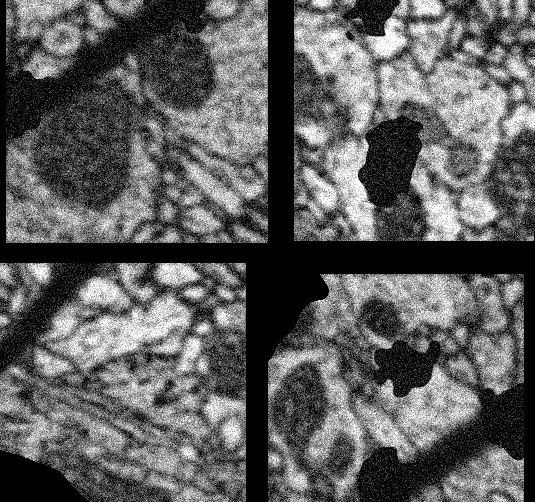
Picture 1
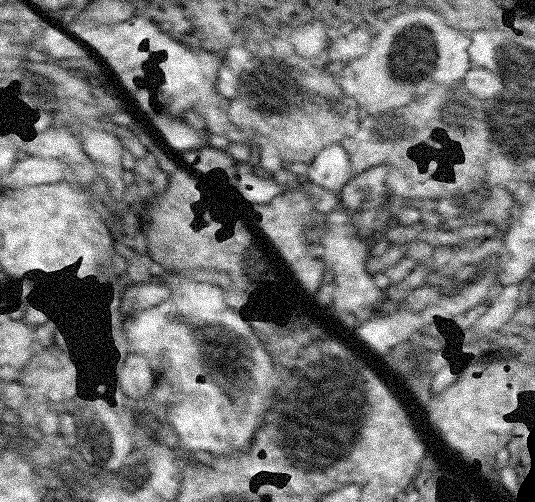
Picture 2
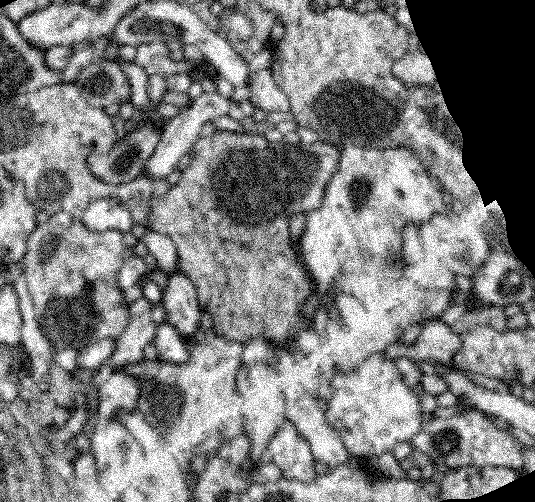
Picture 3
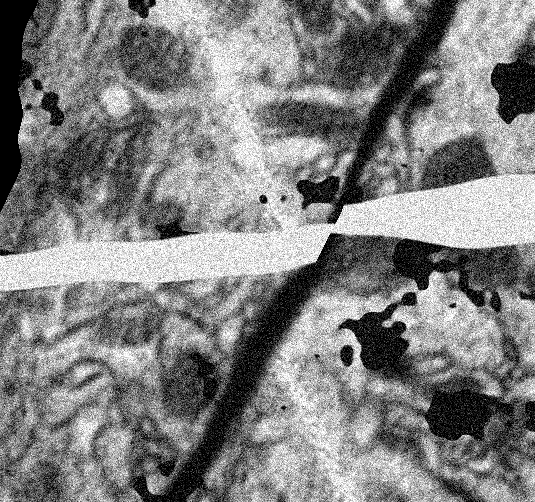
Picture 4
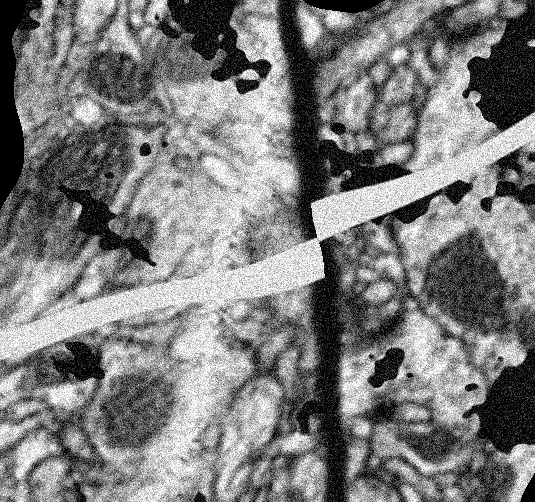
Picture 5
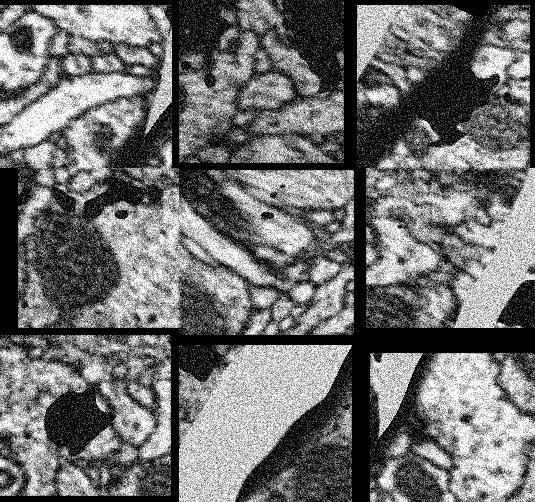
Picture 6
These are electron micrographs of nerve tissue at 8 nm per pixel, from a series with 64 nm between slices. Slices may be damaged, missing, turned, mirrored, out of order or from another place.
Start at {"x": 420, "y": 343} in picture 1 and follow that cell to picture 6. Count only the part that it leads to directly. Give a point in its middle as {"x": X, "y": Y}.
{"x": 81, "y": 46}

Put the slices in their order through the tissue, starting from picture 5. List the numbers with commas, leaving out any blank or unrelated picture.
5, 4, 6, 3, 2, 1

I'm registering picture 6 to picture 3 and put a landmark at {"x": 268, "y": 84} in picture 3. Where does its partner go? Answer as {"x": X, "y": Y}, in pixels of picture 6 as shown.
{"x": 105, "y": 176}

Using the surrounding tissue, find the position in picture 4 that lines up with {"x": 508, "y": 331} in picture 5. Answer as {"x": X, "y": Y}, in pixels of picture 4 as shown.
{"x": 516, "y": 284}

